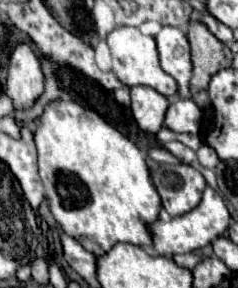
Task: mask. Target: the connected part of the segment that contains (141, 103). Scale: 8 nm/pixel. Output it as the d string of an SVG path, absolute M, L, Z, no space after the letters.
M149 86L131 88L131 116L145 132L155 134L163 126L169 100Z

